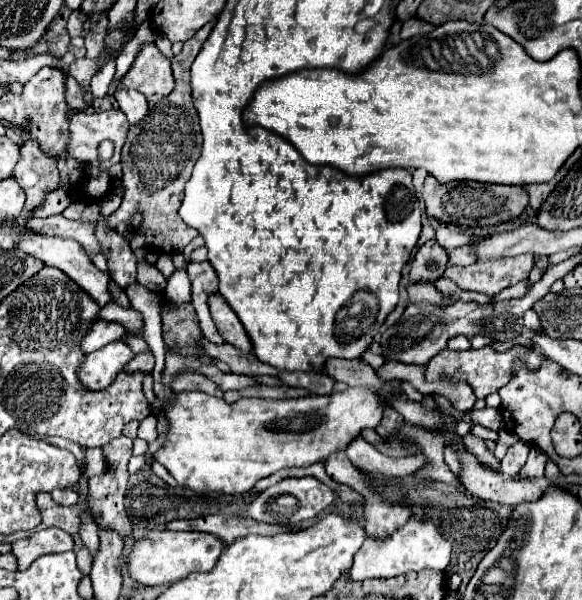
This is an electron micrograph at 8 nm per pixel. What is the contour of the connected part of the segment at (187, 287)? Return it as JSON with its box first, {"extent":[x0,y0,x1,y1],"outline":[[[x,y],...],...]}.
{"extent":[165,268,191,303],"outline":[[[186,268],[177,269],[177,271],[167,279],[165,295],[171,297],[171,301],[175,301],[175,303],[185,303],[185,301],[191,299],[191,283],[189,283]]]}

